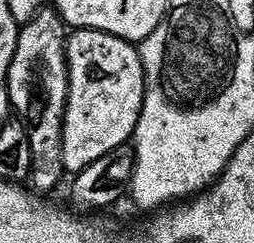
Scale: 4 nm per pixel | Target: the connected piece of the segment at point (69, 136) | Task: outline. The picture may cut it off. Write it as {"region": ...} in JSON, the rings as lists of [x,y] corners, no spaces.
{"region":[[[90,27],[74,30],[65,41],[65,60],[69,70],[69,96],[65,102],[65,116],[61,130],[63,168],[76,173],[90,165],[96,158],[110,153],[116,147],[128,144],[139,121],[145,92],[145,74],[138,48],[128,39],[120,39],[106,31]]]}

